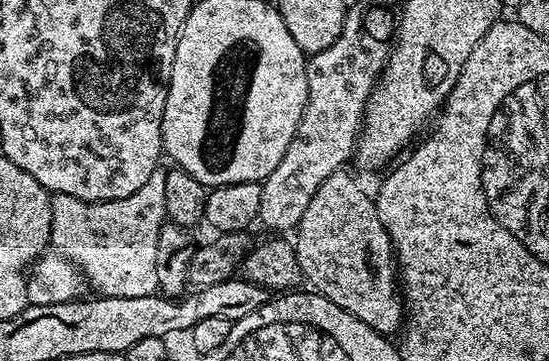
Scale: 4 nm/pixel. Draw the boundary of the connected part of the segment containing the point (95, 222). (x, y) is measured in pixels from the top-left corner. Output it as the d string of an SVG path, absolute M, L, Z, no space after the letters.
M158 170L127 198L87 202L71 198L71 194L56 194L51 199L50 245L56 255L67 257L81 270L82 277L94 288L97 296L143 298L158 291L155 274L155 250L159 246L159 230L167 223L165 215L165 172Z

